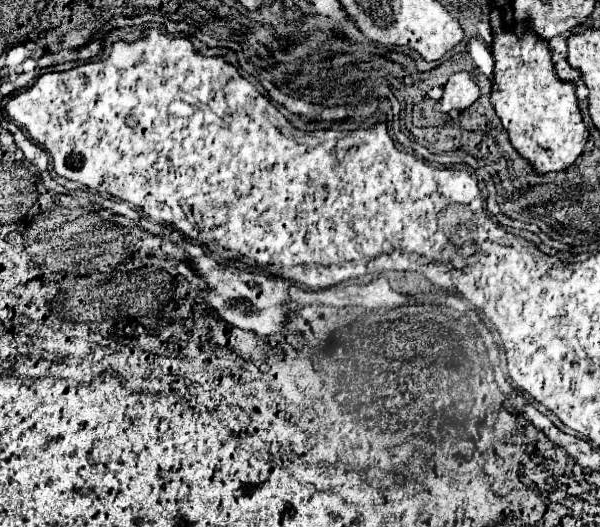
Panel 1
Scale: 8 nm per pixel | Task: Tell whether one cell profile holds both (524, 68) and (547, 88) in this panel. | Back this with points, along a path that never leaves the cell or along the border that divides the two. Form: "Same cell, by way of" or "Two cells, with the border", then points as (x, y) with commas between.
Same cell, by way of (530, 87)

